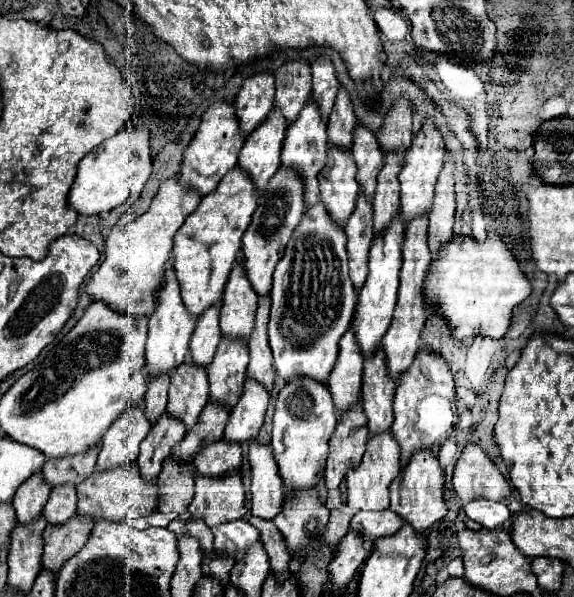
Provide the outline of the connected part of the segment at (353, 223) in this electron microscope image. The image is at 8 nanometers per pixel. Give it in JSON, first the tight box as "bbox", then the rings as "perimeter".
{"bbox":[345,196,373,288],"perimeter":[[[357,196],[357,208],[345,224],[347,234],[347,254],[349,254],[349,272],[355,288],[361,288],[367,278],[367,258],[369,246],[373,240],[373,206],[365,196]]]}

